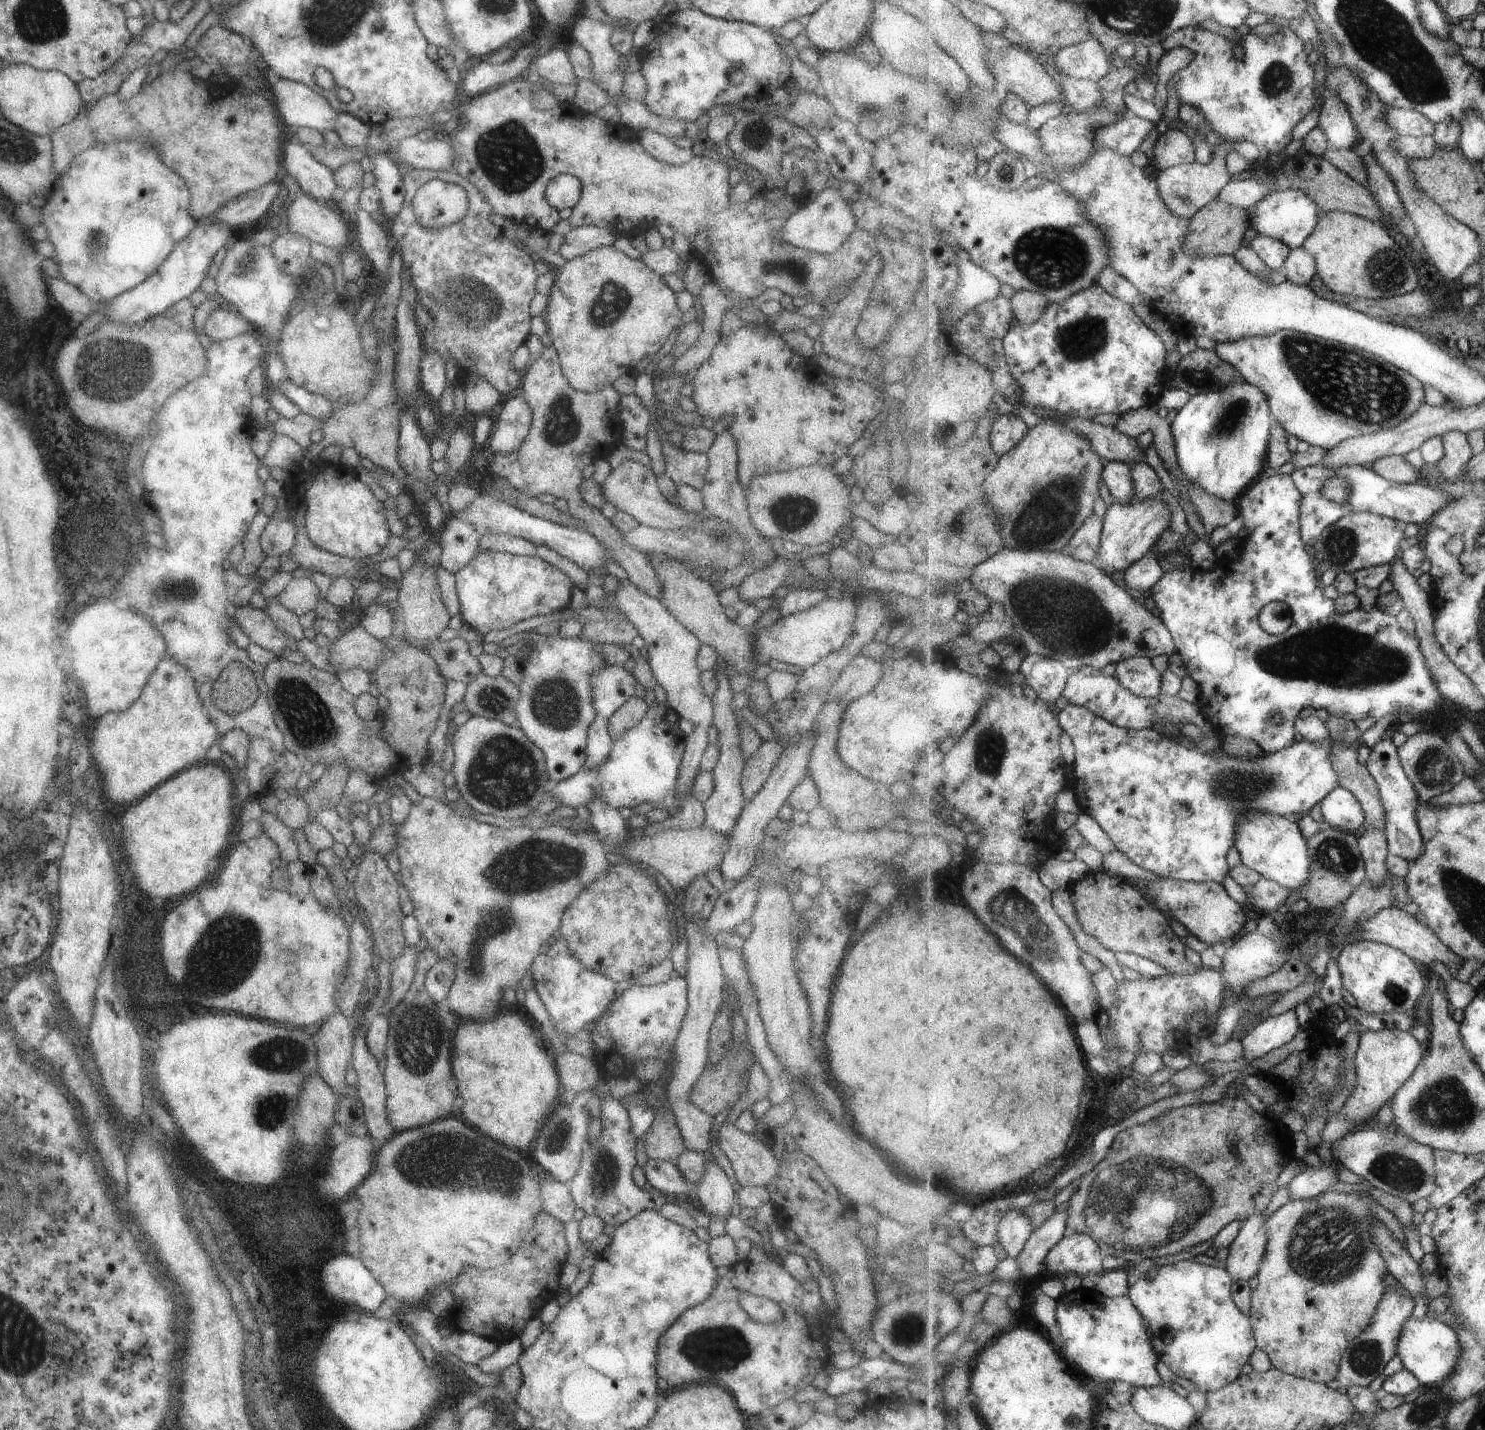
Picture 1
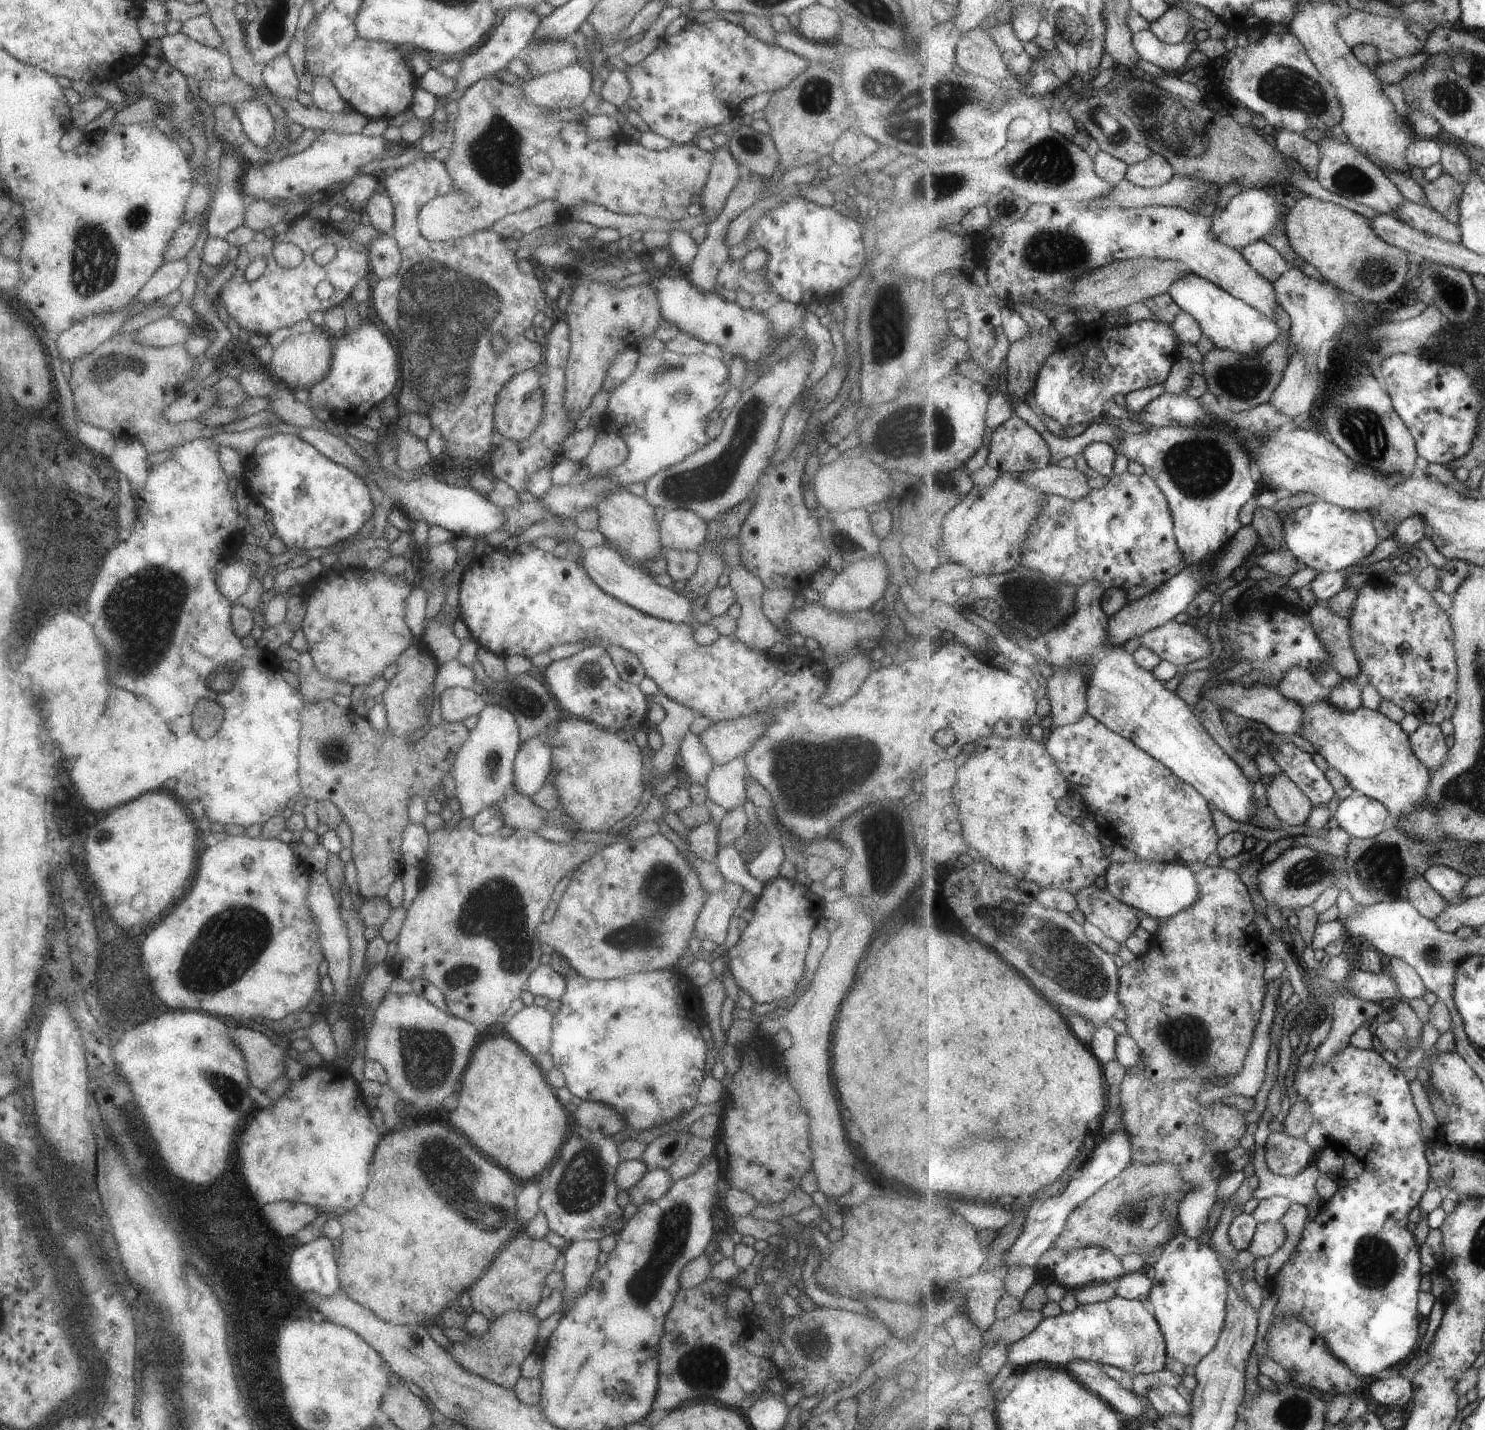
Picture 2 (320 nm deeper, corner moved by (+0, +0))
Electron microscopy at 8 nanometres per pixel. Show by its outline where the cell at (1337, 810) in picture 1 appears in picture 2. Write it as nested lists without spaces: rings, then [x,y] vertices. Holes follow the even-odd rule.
[[[1354,791],[1352,795],[1341,800],[1334,814],[1339,826],[1347,830],[1354,838],[1371,839],[1381,835],[1385,830],[1394,828],[1395,818],[1383,803]]]

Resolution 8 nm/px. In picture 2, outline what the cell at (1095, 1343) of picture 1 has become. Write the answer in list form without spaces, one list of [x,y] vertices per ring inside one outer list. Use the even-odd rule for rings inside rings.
[[[1116,1295],[1104,1302],[1077,1305],[1071,1313],[1045,1318],[1032,1334],[1011,1343],[1007,1358],[1008,1363],[1019,1368],[1045,1364],[1066,1367],[1082,1359],[1112,1365],[1133,1376],[1166,1369],[1168,1352],[1164,1332],[1146,1305]]]

